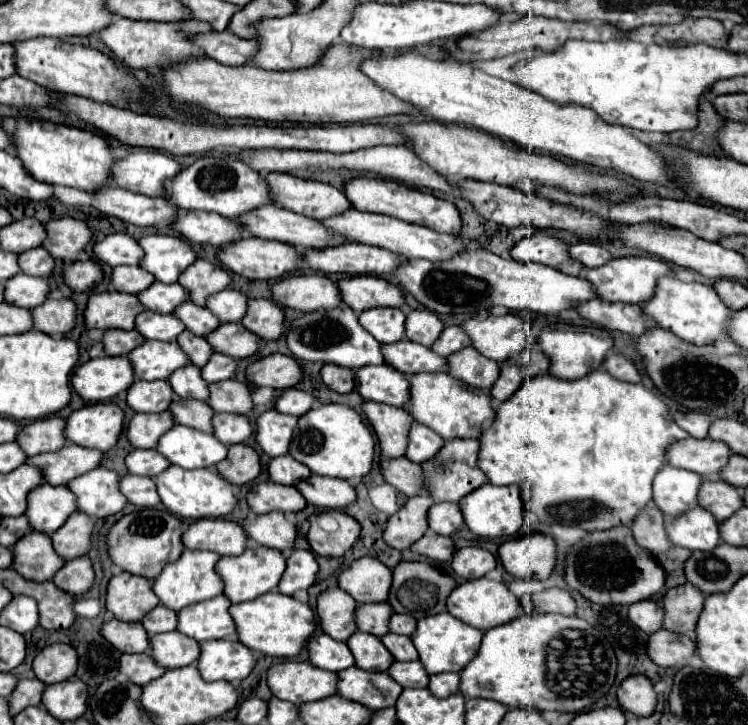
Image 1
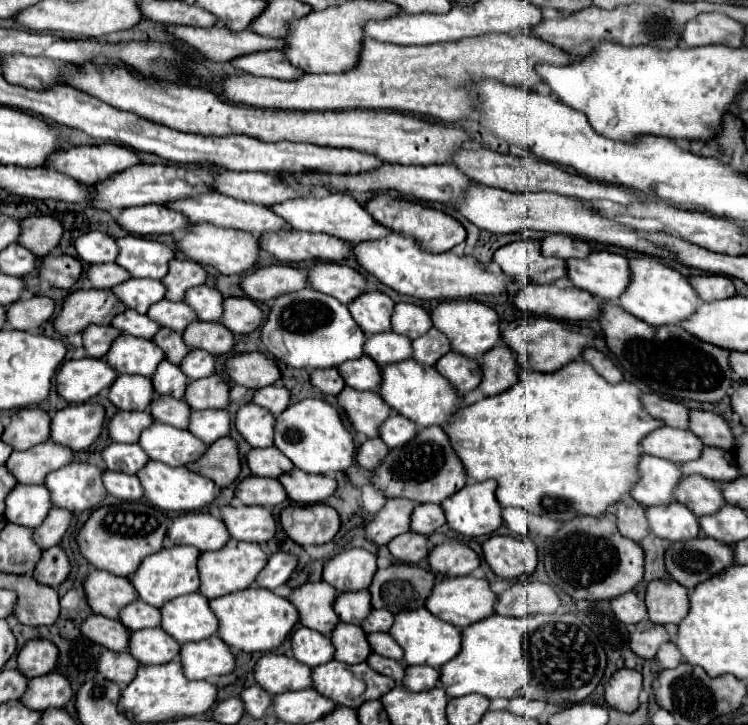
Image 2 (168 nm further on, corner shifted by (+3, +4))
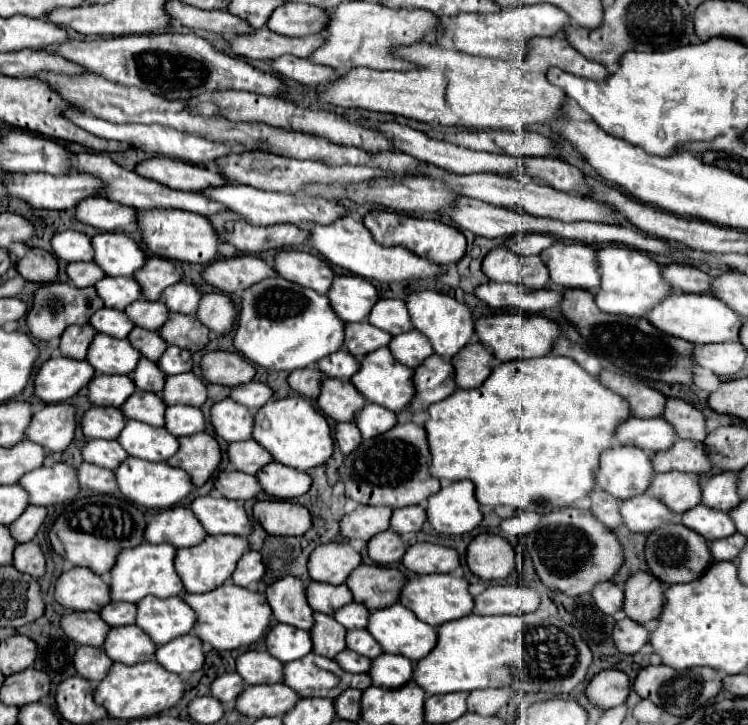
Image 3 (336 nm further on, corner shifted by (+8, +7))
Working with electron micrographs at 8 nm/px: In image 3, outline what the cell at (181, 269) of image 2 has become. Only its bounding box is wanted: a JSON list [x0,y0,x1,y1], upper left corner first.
[134,255,180,301]

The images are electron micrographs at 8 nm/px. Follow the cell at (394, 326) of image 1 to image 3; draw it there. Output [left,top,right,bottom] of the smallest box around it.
[326,275,378,323]

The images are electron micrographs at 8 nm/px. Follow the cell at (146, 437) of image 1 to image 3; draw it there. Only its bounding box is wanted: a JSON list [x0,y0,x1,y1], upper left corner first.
[80,407,126,439]

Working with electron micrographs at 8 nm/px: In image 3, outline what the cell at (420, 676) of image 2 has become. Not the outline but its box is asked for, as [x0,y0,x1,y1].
[368,653,414,689]

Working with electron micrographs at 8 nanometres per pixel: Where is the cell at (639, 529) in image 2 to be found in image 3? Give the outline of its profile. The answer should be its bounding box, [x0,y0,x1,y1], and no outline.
[588,489,622,529]

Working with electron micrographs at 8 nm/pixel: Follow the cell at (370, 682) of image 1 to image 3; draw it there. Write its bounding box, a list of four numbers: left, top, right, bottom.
[284,653,370,699]

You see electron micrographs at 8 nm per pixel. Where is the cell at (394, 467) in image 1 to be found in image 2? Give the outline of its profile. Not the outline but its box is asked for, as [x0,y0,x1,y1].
[357,438,389,470]

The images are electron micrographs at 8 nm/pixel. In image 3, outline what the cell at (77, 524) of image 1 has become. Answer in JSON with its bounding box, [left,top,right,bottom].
[8,505,46,543]

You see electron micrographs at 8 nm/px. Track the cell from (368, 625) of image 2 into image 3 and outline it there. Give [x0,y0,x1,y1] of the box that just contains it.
[332,603,368,629]

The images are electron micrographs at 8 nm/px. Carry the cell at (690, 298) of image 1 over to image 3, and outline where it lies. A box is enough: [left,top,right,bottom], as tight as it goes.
[594,247,672,317]

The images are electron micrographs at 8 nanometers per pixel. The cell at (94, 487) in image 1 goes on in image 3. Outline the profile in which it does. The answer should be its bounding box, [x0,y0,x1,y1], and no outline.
[18,463,80,505]

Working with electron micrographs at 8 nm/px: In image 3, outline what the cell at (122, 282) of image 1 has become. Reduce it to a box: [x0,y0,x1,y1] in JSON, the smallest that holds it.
[66,263,104,287]

